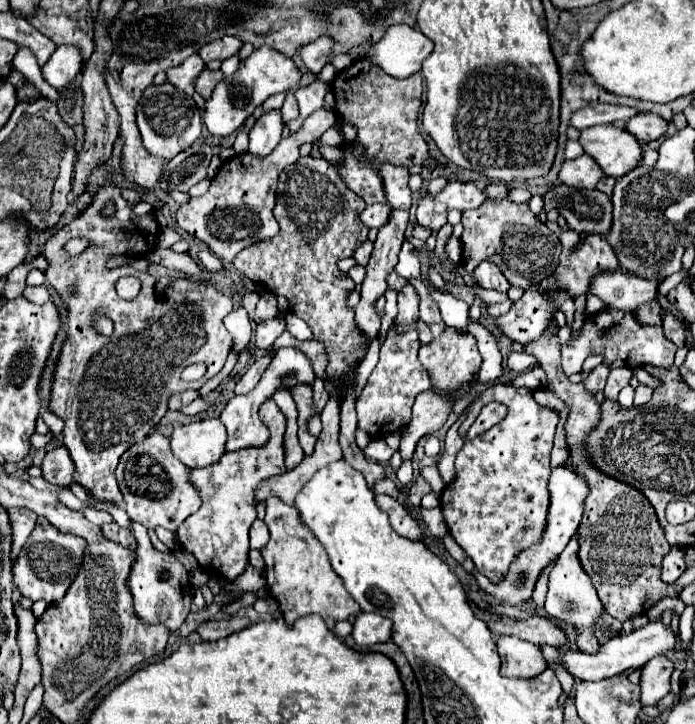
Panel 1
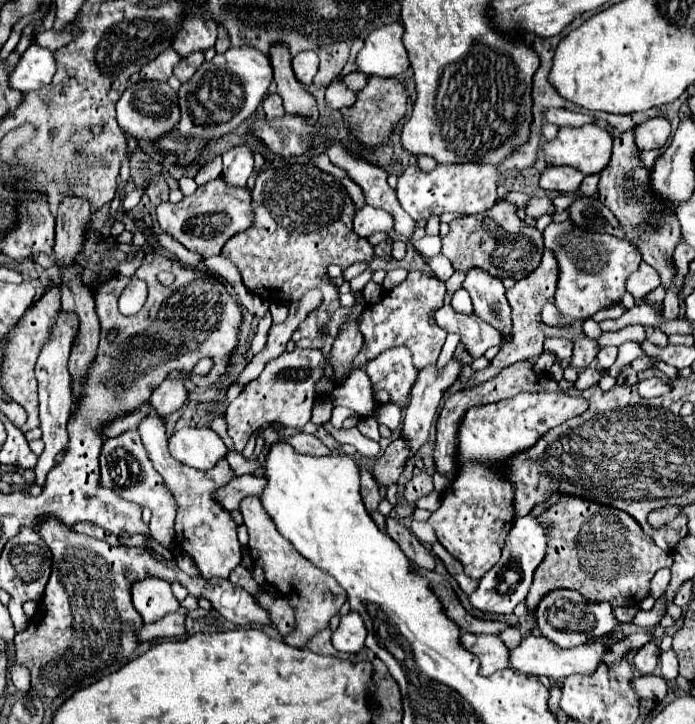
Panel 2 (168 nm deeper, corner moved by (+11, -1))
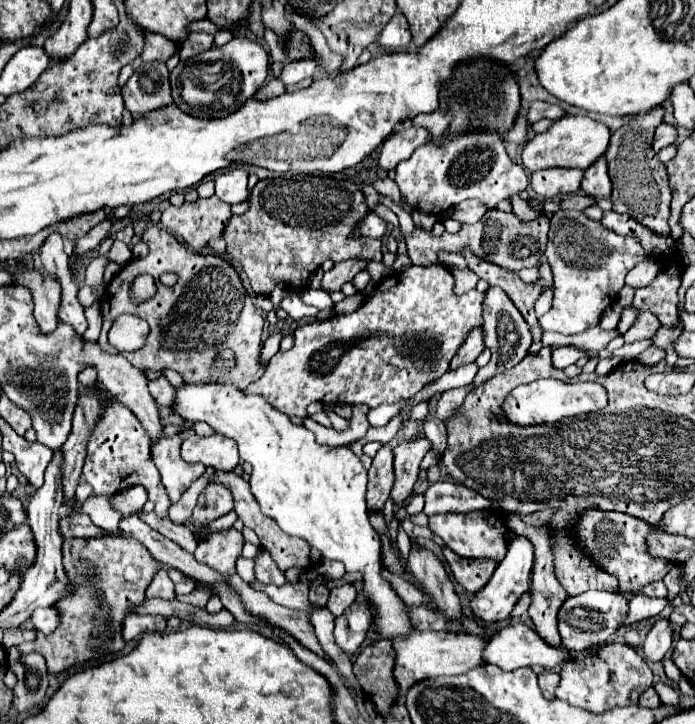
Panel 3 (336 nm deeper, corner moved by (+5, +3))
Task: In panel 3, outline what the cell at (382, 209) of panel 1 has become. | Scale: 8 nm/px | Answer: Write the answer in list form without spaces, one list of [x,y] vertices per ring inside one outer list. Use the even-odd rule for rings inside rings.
[[[370,213],[364,223],[362,223],[362,233],[366,237],[374,237],[374,239],[382,239],[382,235],[386,233],[386,221],[380,219],[376,213]]]

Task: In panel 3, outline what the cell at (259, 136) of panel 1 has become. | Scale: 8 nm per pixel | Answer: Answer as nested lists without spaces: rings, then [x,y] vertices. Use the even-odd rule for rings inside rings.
[[[234,167],[228,169],[220,175],[216,175],[216,187],[214,187],[214,195],[218,195],[220,201],[226,201],[228,205],[236,205],[246,201],[248,197],[248,175],[242,167]]]

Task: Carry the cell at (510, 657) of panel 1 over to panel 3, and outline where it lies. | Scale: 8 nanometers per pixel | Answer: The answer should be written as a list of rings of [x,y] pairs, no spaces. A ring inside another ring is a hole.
[[[412,631],[408,637],[394,637],[394,679],[400,693],[406,693],[416,681],[432,679],[432,677],[448,677],[448,675],[462,675],[470,669],[482,665],[482,649],[486,641],[476,635],[468,633],[434,633],[434,631]]]

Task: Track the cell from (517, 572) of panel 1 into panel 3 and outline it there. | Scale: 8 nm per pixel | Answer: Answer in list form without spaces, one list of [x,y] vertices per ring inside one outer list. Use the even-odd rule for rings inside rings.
[[[514,537],[514,541],[508,545],[508,555],[498,565],[498,569],[494,571],[488,585],[484,589],[480,589],[478,593],[474,593],[474,597],[470,601],[470,607],[472,607],[472,613],[476,615],[476,619],[482,619],[484,623],[504,621],[510,615],[510,611],[514,609],[518,597],[528,591],[528,579],[530,579],[532,565],[534,565],[532,543],[528,543],[526,537]]]

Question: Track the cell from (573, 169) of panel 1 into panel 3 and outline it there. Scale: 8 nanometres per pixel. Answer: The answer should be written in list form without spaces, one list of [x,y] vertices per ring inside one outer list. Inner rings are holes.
[[[542,169],[532,173],[530,185],[534,193],[542,199],[552,199],[556,195],[574,193],[580,189],[584,171],[582,169]]]

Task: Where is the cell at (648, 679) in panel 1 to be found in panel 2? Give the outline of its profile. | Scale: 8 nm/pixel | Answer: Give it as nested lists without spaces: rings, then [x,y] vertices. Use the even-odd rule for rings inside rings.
[[[646,643],[644,647],[638,649],[636,657],[634,657],[634,667],[642,673],[642,675],[650,675],[656,665],[658,665],[658,655],[660,655],[660,649],[656,643]]]

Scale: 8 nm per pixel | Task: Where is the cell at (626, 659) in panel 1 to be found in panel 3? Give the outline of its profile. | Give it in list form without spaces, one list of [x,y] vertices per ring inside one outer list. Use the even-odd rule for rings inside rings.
[[[512,623],[506,625],[502,629],[498,629],[486,643],[486,649],[482,653],[482,659],[486,663],[494,663],[504,671],[514,671],[518,667],[530,667],[530,665],[542,665],[544,669],[556,669],[558,665],[564,663],[564,659],[568,659],[568,651],[562,647],[552,647],[548,643],[544,643],[536,631],[532,631],[528,625],[524,623]]]

